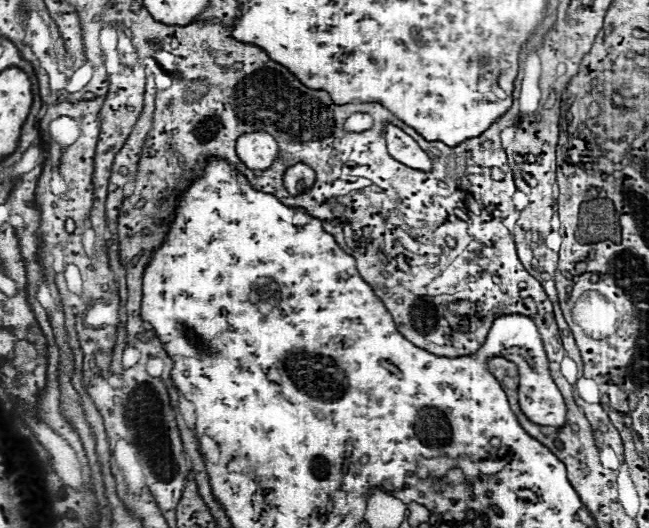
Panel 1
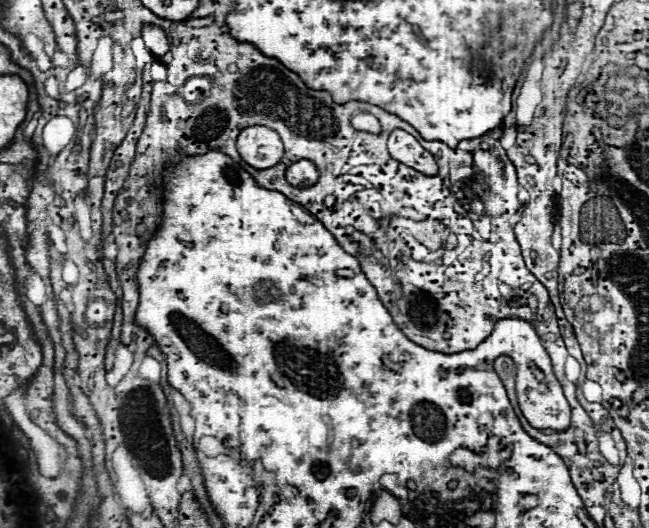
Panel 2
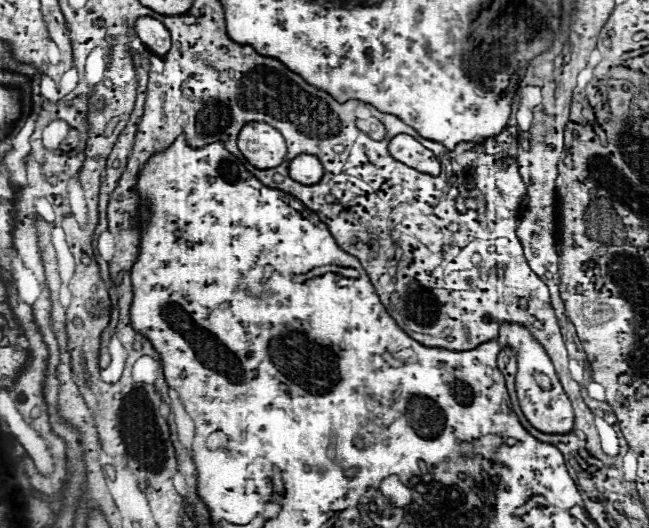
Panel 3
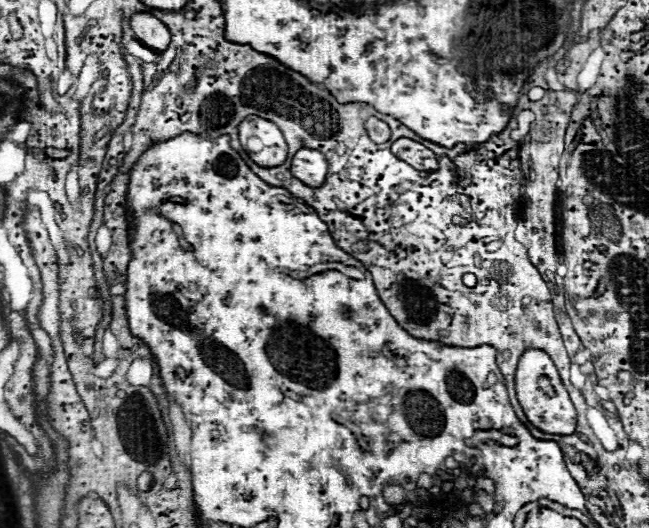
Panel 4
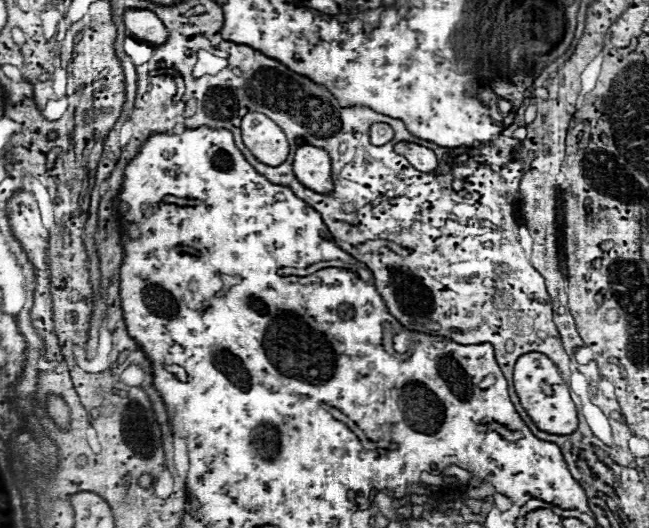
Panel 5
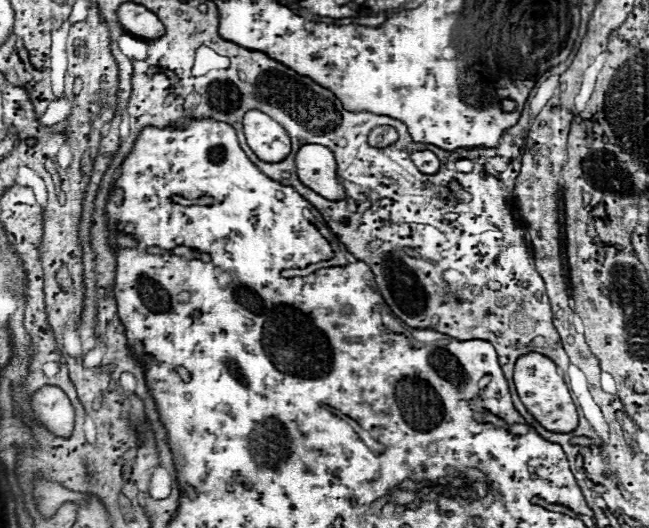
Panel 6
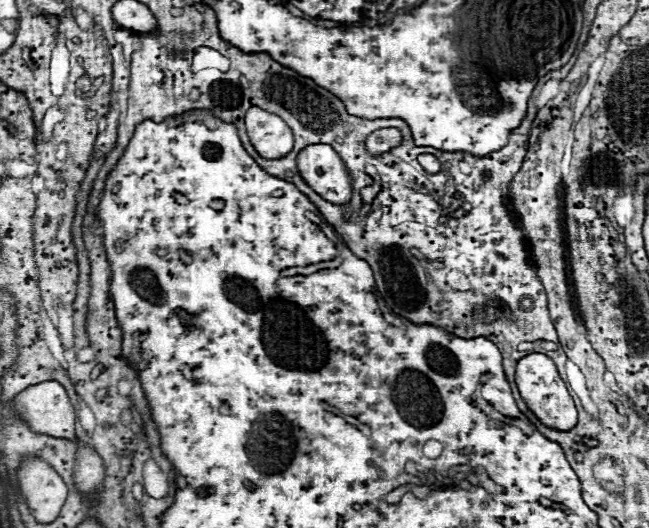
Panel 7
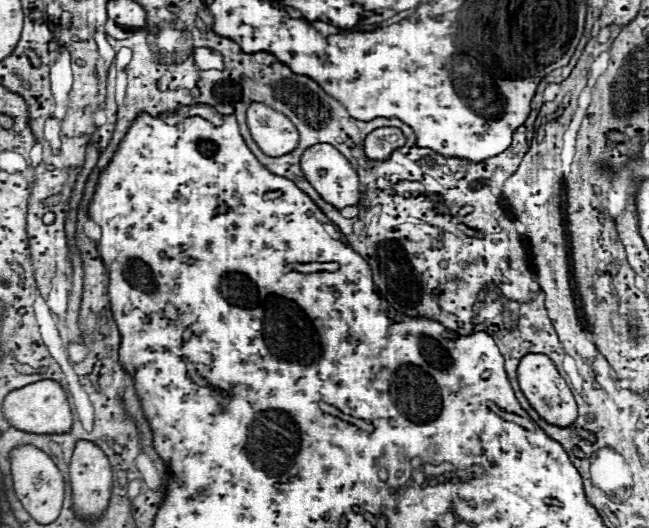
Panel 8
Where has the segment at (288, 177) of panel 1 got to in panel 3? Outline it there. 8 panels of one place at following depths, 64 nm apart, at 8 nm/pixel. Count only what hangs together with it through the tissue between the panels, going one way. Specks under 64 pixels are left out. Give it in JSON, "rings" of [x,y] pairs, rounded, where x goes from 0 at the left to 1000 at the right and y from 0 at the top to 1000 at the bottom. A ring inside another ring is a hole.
{"rings":[[[462,292],[447,307],[447,337],[462,348],[471,348],[471,352],[490,348],[496,333],[499,333],[499,314],[481,292]]]}

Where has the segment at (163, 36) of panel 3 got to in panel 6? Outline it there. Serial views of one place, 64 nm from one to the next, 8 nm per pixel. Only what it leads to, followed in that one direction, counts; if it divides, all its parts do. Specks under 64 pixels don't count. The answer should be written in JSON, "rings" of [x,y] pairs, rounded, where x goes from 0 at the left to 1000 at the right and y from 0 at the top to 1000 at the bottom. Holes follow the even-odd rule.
{"rings":[[[191,4],[185,8],[179,27],[182,27],[182,42],[200,64],[210,64],[219,72],[247,72],[253,64],[253,49],[243,38],[243,30],[228,15],[222,15],[219,8]]]}

